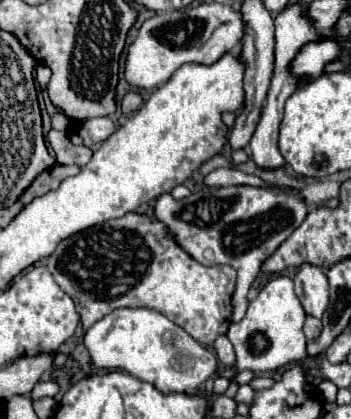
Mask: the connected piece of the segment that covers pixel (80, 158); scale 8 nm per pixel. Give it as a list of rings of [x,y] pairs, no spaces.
[[[51,129],[51,131],[47,133],[47,139],[49,139],[49,143],[51,143],[51,147],[53,147],[55,155],[57,155],[57,163],[61,163],[61,165],[77,163],[79,167],[83,167],[83,165],[89,163],[91,155],[93,155],[93,151],[91,151],[89,147],[73,145],[73,143],[67,139],[65,131]]]

